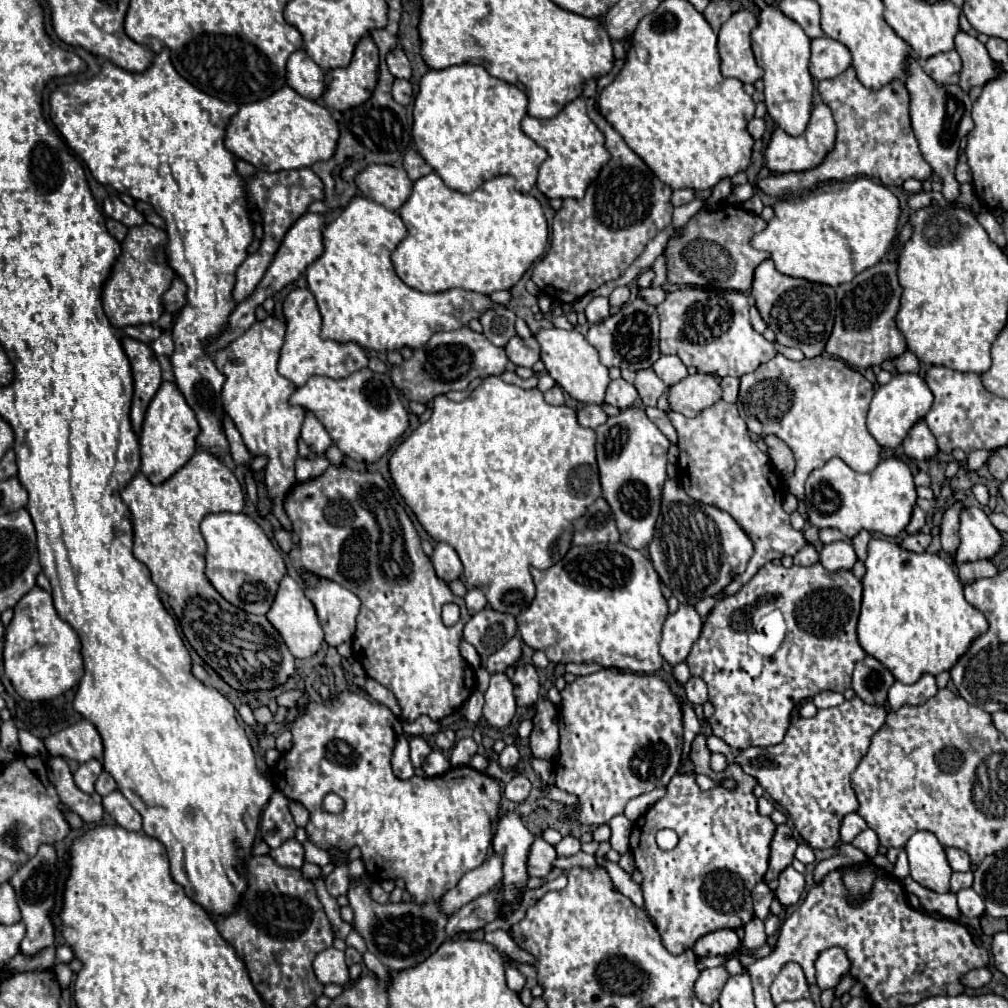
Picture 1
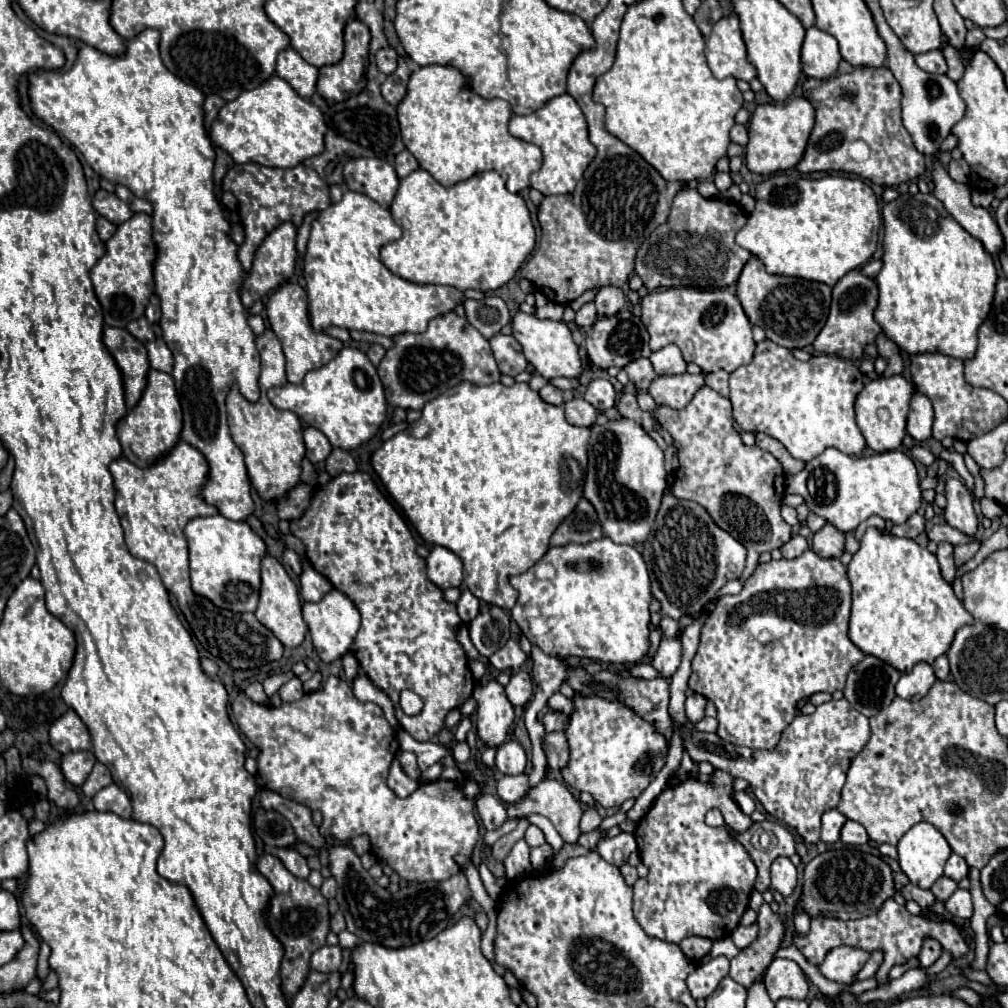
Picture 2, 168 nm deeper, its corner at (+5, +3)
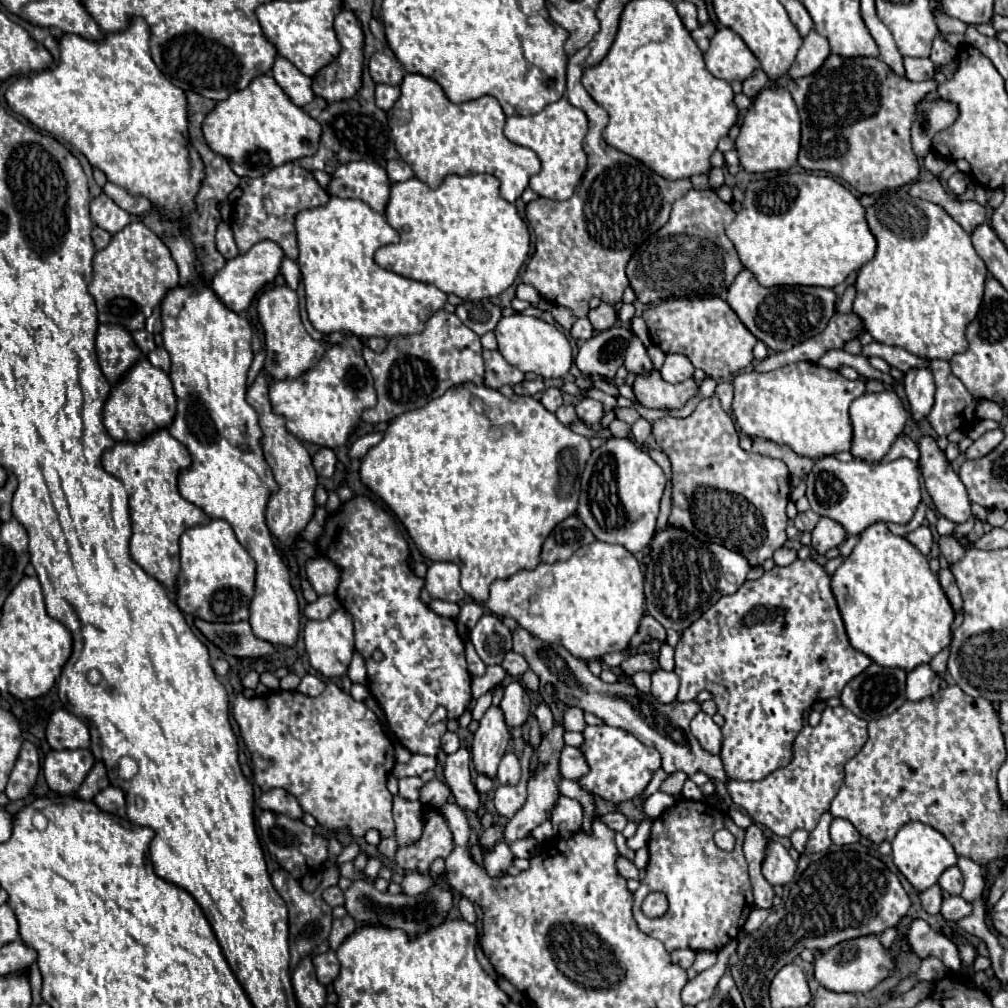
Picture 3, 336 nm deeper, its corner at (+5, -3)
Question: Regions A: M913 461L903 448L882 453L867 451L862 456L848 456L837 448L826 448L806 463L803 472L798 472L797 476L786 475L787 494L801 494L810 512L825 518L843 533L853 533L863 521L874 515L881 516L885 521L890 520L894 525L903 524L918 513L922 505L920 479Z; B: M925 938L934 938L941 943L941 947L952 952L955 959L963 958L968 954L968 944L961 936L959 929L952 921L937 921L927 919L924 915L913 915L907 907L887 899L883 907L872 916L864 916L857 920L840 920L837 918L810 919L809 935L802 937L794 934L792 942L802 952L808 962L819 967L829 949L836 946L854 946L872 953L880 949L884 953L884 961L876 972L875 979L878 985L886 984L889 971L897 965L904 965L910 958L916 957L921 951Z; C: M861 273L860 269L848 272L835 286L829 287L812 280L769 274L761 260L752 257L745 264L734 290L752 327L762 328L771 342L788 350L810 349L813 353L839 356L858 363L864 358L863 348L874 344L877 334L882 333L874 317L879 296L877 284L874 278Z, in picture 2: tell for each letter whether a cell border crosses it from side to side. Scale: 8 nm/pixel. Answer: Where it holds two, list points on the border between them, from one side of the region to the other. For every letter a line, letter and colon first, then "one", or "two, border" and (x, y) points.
A: one
B: one
C: two, border (832, 287), (828, 314), (824, 324), (812, 340), (810, 349)

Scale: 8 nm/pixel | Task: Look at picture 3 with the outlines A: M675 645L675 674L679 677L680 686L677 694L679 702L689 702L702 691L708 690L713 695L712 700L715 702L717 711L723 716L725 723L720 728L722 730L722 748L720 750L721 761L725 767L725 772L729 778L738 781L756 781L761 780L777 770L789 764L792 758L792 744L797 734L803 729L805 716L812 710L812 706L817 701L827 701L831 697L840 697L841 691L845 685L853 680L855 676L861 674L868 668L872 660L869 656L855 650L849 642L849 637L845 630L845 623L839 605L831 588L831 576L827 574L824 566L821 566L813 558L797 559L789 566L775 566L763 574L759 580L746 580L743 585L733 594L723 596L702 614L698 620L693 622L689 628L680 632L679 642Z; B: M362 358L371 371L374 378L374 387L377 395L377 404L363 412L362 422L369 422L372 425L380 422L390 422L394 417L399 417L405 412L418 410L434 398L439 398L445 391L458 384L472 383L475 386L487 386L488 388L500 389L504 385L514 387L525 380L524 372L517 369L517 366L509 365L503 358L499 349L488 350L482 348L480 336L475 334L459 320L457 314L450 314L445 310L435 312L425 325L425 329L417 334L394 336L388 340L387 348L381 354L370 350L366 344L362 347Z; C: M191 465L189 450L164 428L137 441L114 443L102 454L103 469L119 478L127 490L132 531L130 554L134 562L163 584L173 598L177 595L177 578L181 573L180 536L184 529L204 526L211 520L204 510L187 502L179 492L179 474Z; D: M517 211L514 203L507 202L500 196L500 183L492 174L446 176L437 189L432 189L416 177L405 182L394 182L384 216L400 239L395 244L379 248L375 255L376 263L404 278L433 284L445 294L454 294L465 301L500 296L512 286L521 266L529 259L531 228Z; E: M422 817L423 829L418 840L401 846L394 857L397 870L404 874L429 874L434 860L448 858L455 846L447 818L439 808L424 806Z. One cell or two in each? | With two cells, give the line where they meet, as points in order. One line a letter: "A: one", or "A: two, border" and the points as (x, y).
A: one
B: two, border (484, 349), (481, 355), (484, 362), (484, 384)
C: one
D: one
E: one

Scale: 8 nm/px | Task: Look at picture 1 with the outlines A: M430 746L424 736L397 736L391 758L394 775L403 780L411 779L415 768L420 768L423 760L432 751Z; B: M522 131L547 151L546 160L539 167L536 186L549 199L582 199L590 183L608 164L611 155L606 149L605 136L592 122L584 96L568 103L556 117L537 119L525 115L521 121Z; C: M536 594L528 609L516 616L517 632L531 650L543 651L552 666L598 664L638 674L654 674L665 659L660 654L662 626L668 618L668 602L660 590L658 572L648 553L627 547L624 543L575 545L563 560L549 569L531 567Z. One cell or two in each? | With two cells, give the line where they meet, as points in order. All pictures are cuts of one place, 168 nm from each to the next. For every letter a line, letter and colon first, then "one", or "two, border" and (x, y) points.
A: two, border (408, 737), (409, 758), (414, 768)
B: one
C: one

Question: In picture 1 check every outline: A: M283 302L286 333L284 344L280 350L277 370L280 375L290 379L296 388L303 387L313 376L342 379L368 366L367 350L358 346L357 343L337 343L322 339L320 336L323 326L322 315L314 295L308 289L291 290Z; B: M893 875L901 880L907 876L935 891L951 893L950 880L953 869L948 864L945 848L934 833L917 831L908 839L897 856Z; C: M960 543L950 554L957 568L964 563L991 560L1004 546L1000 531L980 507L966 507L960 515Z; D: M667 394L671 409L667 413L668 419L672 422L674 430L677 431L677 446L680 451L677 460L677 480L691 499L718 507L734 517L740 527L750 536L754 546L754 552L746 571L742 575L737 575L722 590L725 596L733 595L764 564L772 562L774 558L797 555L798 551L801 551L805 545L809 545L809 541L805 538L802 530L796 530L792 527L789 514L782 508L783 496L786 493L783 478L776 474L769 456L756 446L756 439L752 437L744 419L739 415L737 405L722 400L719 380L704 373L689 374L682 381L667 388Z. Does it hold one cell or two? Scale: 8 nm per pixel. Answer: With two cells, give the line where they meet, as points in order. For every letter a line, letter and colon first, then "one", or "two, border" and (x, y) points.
A: one
B: two, border (903, 849), (906, 853), (909, 875)
C: one
D: two, border (721, 400), (707, 406), (699, 414), (692, 417), (671, 410)

